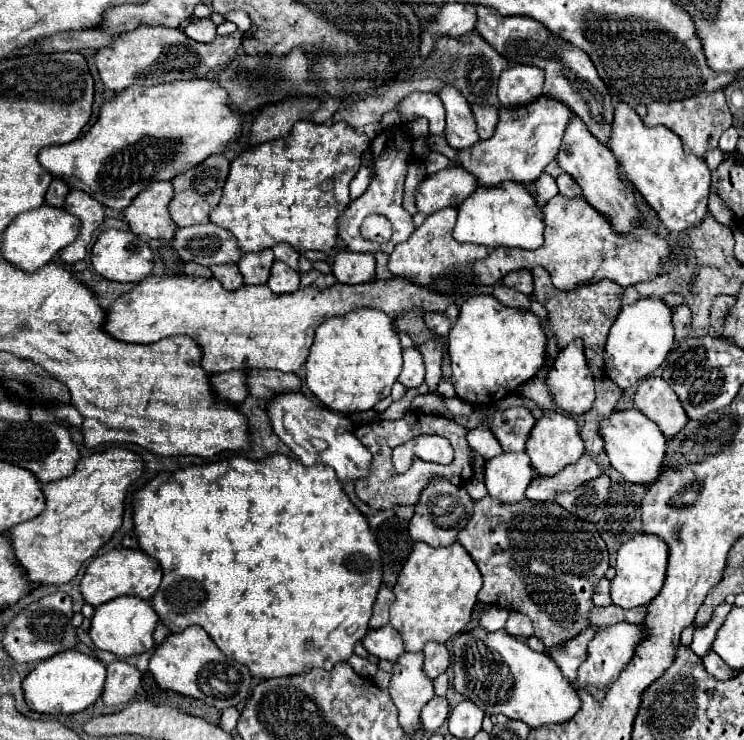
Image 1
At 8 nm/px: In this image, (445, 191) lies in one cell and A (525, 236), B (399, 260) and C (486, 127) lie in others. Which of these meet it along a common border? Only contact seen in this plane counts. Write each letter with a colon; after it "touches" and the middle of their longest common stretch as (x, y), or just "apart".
A: touches (467, 197)
B: touches (440, 209)
C: apart

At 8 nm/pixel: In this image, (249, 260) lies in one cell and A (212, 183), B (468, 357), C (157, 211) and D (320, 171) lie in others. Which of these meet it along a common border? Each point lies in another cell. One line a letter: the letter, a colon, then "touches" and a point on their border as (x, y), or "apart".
A: apart
B: apart
C: apart
D: touches (257, 251)

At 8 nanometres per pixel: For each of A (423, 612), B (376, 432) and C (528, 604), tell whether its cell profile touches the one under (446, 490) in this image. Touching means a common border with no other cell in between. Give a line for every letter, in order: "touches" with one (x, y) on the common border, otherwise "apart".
A: touches (435, 546)
B: touches (430, 477)
C: touches (467, 521)

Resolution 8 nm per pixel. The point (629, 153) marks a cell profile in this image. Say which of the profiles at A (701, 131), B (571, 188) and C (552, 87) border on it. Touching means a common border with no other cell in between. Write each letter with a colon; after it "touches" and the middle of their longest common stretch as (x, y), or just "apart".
A: touches (673, 133)
B: apart
C: touches (611, 124)

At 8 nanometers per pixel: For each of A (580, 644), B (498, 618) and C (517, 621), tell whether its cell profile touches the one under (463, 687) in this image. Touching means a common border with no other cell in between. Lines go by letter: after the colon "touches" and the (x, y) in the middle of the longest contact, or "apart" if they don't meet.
A: touches (560, 669)
B: touches (489, 632)
C: touches (512, 635)

